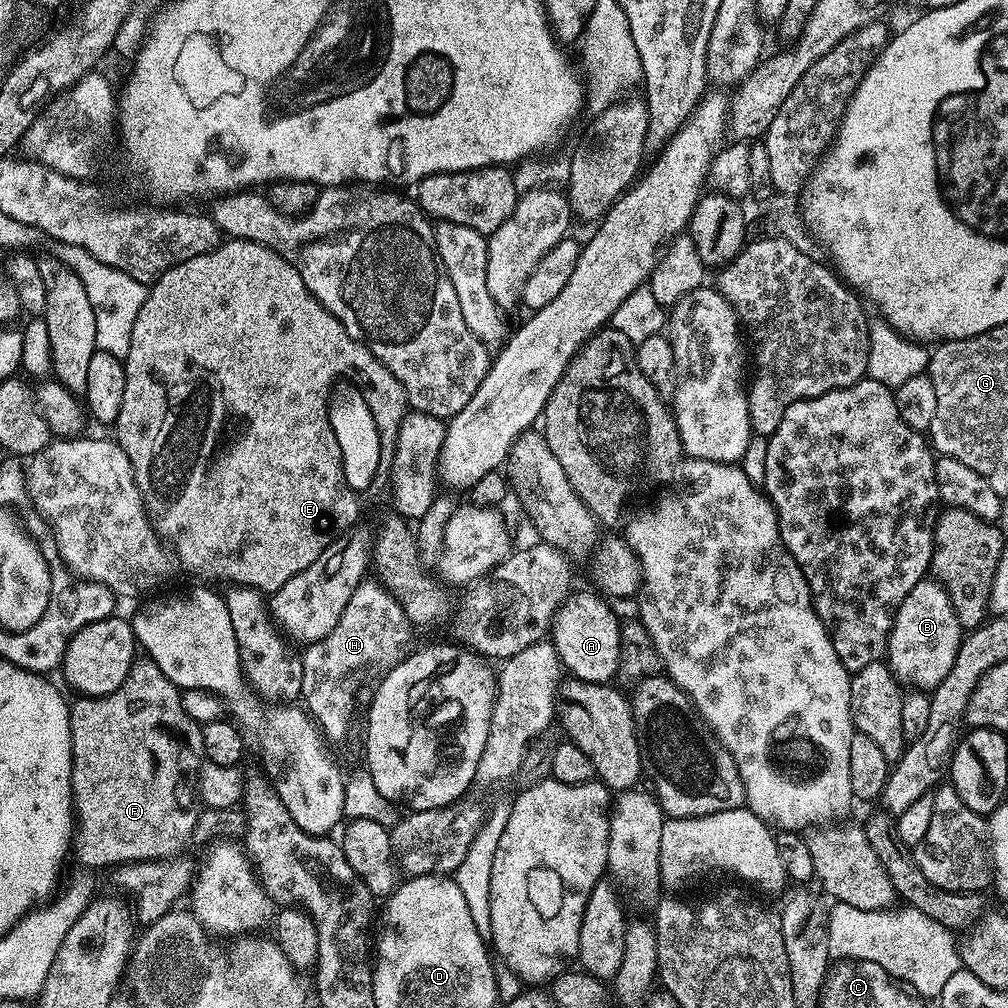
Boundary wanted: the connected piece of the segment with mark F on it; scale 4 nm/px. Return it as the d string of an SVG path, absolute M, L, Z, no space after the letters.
M140 658L135 661L132 672L126 678L118 690L114 690L105 696L95 698L76 698L72 700L68 717L68 740L72 744L72 775L70 777L70 791L74 805L74 856L79 863L95 870L102 870L107 864L111 866L123 866L134 864L138 860L165 860L176 858L187 844L190 844L194 834L195 823L202 811L198 803L198 785L200 782L200 769L204 767L204 747L202 746L202 727L195 720L191 720L182 706L180 697L181 689L177 688L153 660Z

